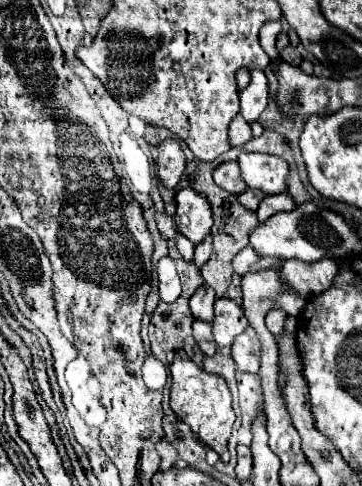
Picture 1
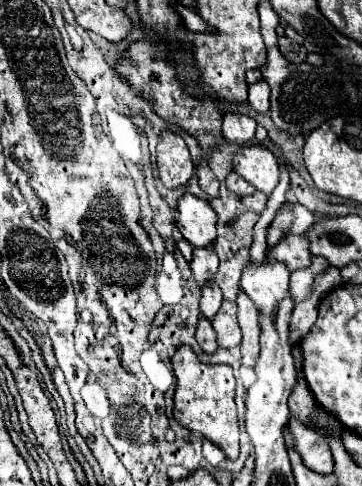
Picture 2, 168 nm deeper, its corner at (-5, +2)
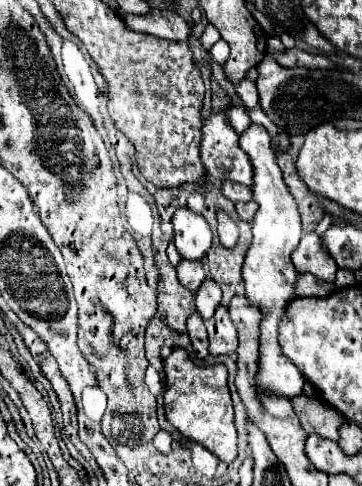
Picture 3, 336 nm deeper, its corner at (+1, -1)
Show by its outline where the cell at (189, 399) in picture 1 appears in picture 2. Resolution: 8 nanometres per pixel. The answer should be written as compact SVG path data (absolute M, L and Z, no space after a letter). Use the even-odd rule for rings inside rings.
M182 345L172 357L172 369L176 375L176 393L174 393L174 417L180 425L190 431L204 435L208 441L218 445L228 459L238 457L238 417L234 403L234 375L228 365L206 365L196 353Z

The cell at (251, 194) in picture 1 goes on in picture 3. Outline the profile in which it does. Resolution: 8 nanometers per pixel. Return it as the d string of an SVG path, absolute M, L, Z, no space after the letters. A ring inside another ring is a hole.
M238 202L236 204L236 212L238 212L240 220L244 220L244 222L252 222L252 218L256 214L256 208L258 206L254 202Z

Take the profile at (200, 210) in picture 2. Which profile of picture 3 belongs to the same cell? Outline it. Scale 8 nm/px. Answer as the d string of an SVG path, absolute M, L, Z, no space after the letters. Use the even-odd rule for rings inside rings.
M178 208L172 216L174 224L174 246L180 256L186 260L202 260L212 246L212 232L204 220L204 216Z

